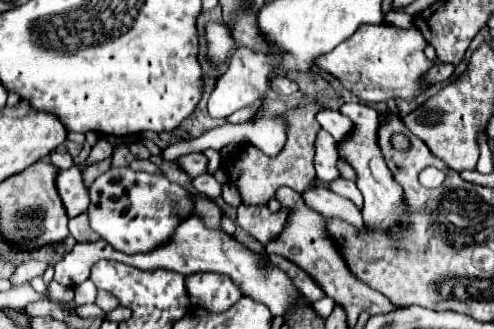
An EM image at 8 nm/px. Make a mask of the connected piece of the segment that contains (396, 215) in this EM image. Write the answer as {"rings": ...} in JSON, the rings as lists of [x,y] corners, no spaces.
{"rings":[[[346,102],[340,106],[340,112],[350,118],[350,122],[354,122],[354,134],[350,134],[350,138],[346,138],[346,142],[336,142],[336,150],[340,160],[348,162],[354,170],[356,170],[356,186],[364,196],[364,208],[362,208],[362,216],[364,216],[364,224],[366,226],[376,226],[376,228],[388,228],[392,224],[396,224],[398,220],[402,220],[404,210],[402,210],[402,186],[394,182],[382,152],[378,148],[378,112],[374,108],[370,108],[368,104],[362,102]]]}

